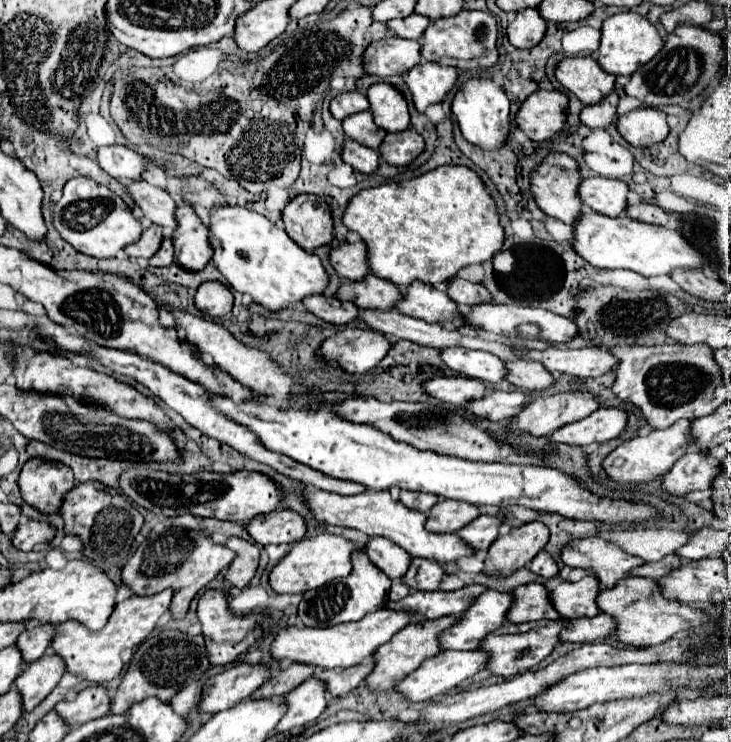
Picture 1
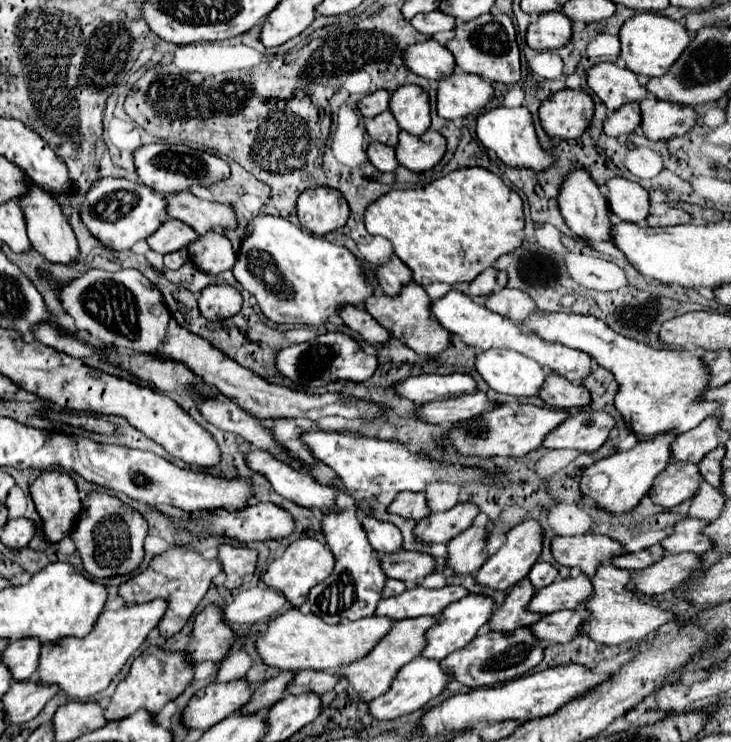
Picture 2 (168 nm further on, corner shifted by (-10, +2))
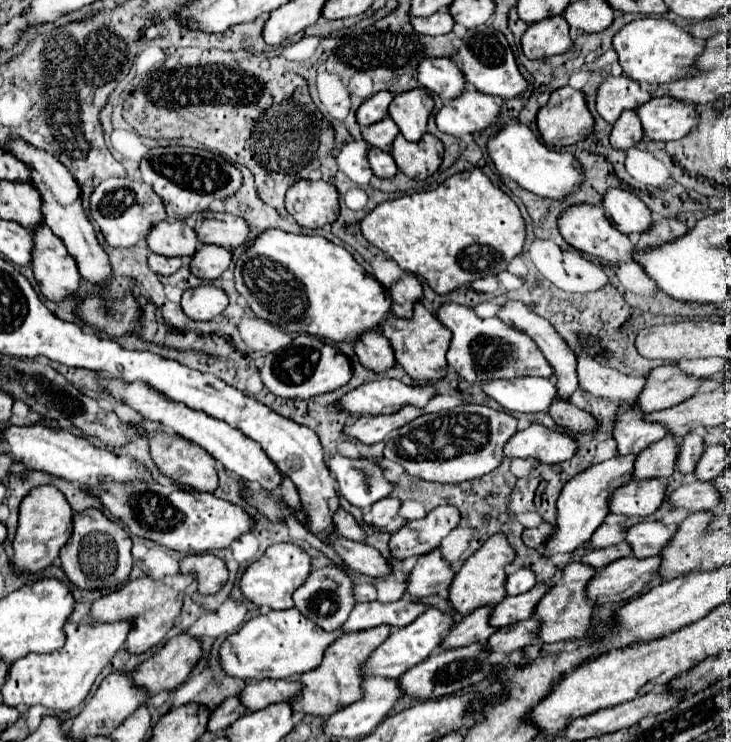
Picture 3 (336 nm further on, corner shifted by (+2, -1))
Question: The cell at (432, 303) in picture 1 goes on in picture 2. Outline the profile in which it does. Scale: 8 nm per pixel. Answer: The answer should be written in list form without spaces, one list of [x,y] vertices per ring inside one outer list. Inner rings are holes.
[[[452,289],[448,291],[444,297],[440,297],[438,301],[432,303],[432,317],[442,325],[446,327],[448,331],[460,335],[460,339],[478,349],[478,351],[488,351],[488,349],[512,349],[512,351],[518,351],[534,361],[538,361],[542,367],[566,377],[568,381],[574,381],[574,379],[580,379],[582,375],[586,375],[590,371],[590,363],[592,359],[582,353],[582,351],[576,351],[576,349],[570,349],[570,347],[564,347],[560,343],[548,343],[532,333],[526,333],[522,331],[522,327],[514,321],[510,321],[508,317],[502,317],[498,313],[492,313],[488,311],[486,307],[478,307],[468,295]]]

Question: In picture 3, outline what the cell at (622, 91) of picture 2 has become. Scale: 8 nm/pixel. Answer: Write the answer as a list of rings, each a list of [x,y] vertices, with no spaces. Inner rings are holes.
[[[608,76],[596,90],[596,110],[606,122],[616,122],[622,110],[636,110],[652,96],[626,76]]]

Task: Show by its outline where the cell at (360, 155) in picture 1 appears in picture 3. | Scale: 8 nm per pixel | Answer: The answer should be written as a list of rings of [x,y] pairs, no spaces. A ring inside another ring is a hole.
[[[370,148],[368,160],[370,160],[370,168],[372,168],[374,176],[378,176],[378,178],[392,178],[398,172],[398,168],[396,168],[396,164],[388,152]]]

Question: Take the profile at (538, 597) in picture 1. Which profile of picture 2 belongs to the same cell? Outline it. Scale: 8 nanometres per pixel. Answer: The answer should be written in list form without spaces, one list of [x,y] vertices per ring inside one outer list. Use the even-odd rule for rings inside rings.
[[[528,577],[522,579],[520,583],[516,583],[510,589],[510,593],[506,595],[504,603],[492,613],[488,627],[492,631],[508,633],[508,631],[514,631],[518,627],[528,627],[530,623],[536,623],[538,619],[542,619],[542,615],[534,615],[534,613],[526,611],[534,593],[536,593],[536,589],[528,581]]]

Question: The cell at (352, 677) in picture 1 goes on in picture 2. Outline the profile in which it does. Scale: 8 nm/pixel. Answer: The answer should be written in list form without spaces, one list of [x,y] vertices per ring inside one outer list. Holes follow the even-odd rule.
[[[298,671],[294,673],[292,681],[286,687],[286,693],[294,693],[300,695],[304,691],[312,691],[316,695],[322,695],[330,689],[334,689],[334,685],[340,683],[338,675],[332,675],[328,671]]]

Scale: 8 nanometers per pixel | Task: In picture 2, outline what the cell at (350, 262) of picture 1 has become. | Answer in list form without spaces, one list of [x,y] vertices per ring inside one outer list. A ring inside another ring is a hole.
[[[392,255],[390,263],[378,267],[376,277],[378,277],[378,285],[382,287],[384,295],[394,297],[394,295],[400,293],[400,289],[402,289],[406,283],[412,281],[412,271],[410,271],[396,255]]]

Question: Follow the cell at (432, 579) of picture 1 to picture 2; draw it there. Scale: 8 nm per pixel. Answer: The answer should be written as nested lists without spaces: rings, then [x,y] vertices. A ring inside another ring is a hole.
[[[398,551],[396,555],[380,555],[380,565],[386,577],[414,583],[434,571],[434,559],[426,553],[416,551]]]

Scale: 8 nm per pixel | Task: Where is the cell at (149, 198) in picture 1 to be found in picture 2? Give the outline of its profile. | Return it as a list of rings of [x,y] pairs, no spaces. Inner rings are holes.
[[[176,193],[168,197],[168,215],[188,223],[198,235],[210,229],[236,229],[238,219],[230,205],[210,203],[194,197],[192,193]]]

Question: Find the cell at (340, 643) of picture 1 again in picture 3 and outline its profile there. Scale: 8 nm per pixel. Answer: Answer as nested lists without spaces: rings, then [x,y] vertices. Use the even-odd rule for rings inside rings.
[[[296,608],[284,612],[270,610],[268,614],[248,620],[238,632],[230,634],[220,648],[220,660],[224,672],[238,678],[298,678],[304,672],[318,668],[324,650],[342,634],[342,628],[324,632],[320,626],[304,618]]]

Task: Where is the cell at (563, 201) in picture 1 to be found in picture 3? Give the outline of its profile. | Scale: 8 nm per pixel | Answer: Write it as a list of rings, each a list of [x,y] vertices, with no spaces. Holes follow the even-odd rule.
[[[572,204],[568,210],[564,210],[558,218],[558,230],[564,236],[564,240],[574,246],[580,252],[592,254],[596,258],[602,258],[606,262],[630,262],[632,260],[632,252],[634,246],[630,244],[628,236],[618,232],[610,220],[606,218],[604,210],[600,206],[592,206],[592,204]]]

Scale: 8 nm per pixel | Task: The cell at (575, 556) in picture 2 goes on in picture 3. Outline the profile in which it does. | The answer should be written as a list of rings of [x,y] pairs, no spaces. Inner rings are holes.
[[[540,524],[538,528],[526,528],[524,534],[522,534],[522,540],[528,548],[534,548],[534,550],[542,550],[548,542],[548,536],[554,532],[554,528],[550,524]]]

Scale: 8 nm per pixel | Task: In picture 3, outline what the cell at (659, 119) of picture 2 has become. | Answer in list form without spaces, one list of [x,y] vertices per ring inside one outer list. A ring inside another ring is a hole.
[[[666,96],[648,100],[636,114],[650,140],[680,140],[698,124],[698,112],[692,104]]]

